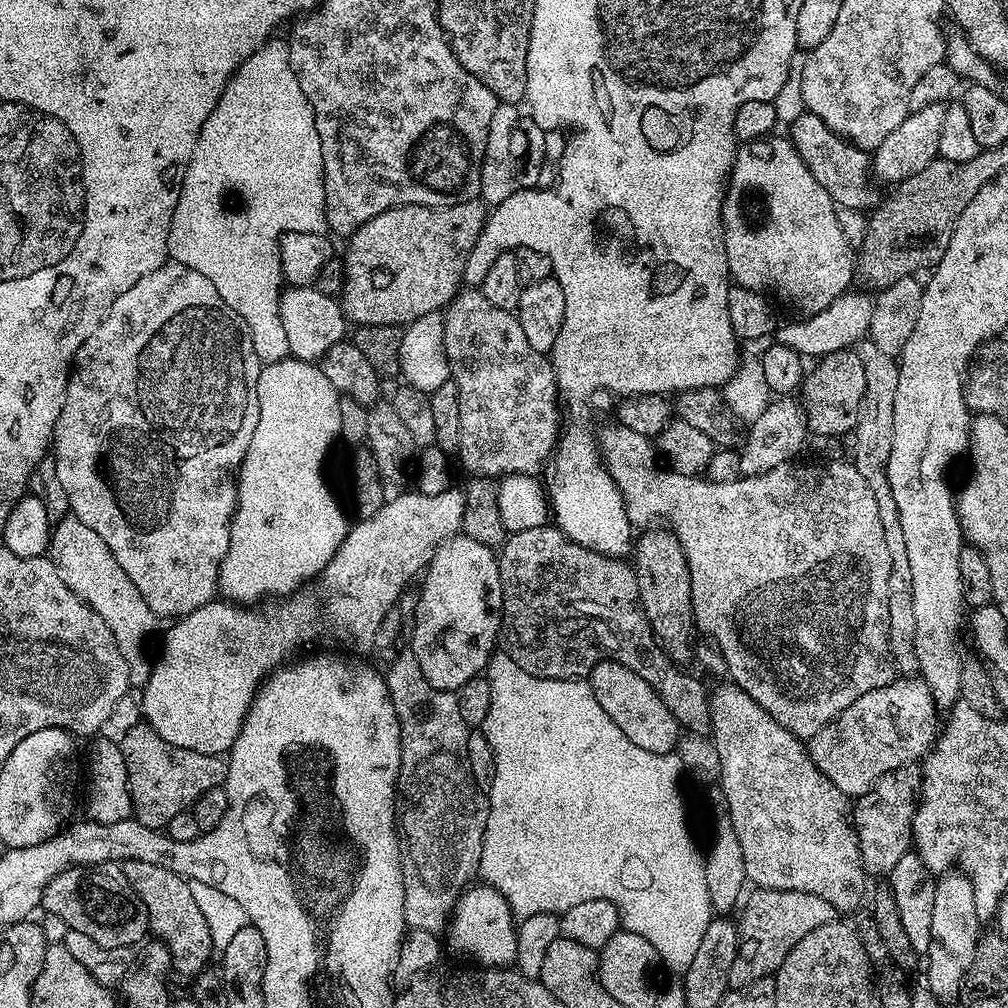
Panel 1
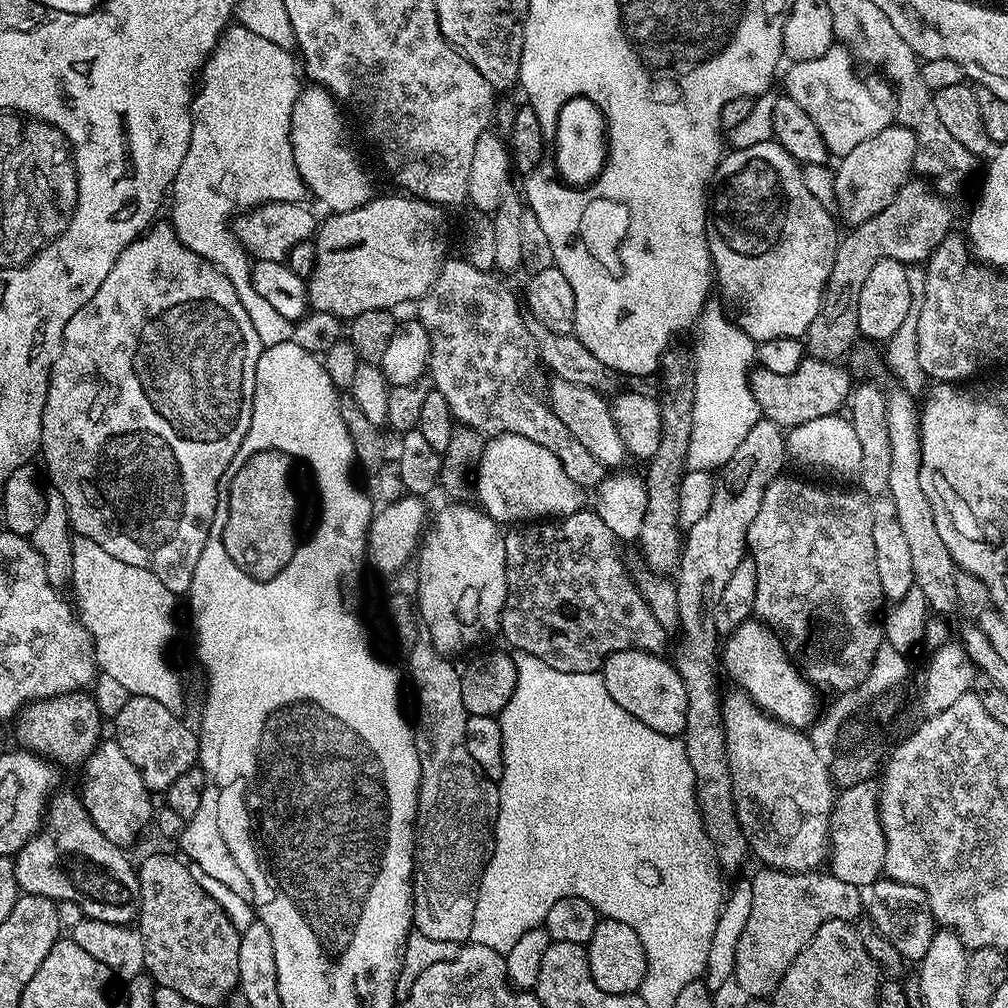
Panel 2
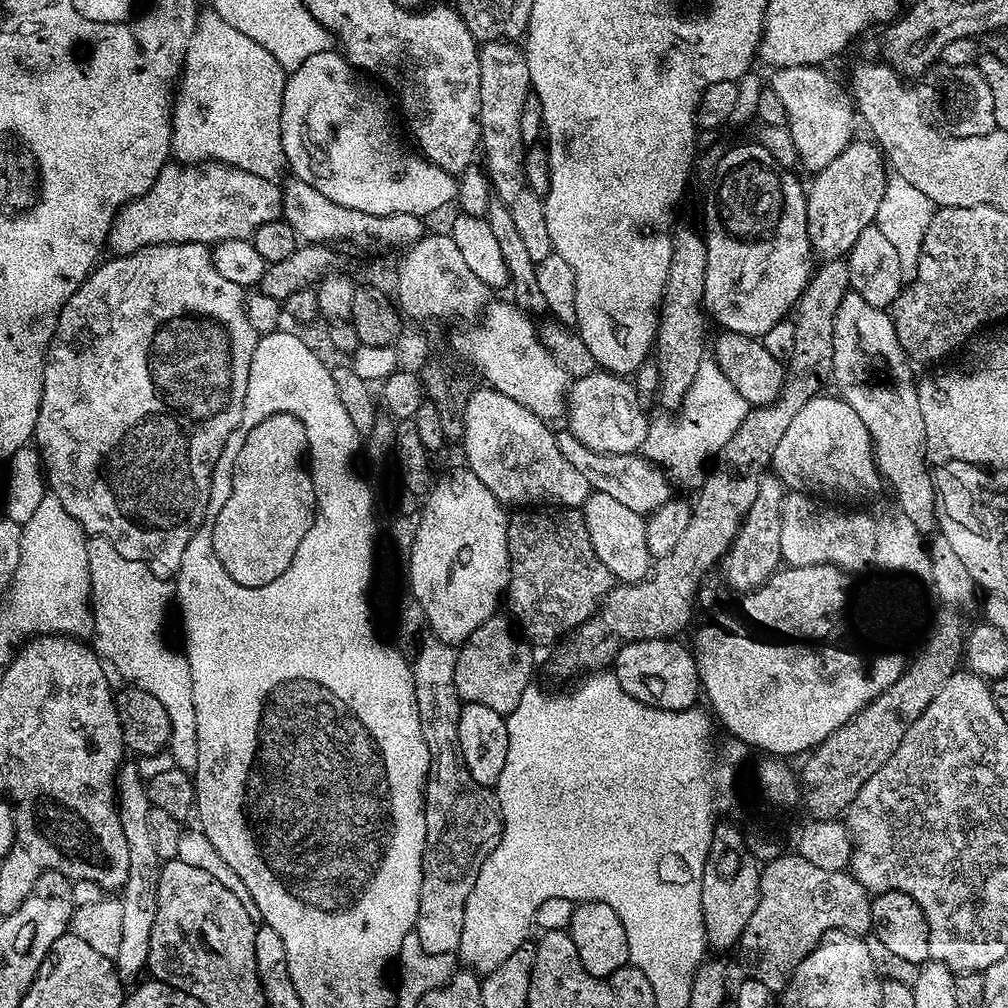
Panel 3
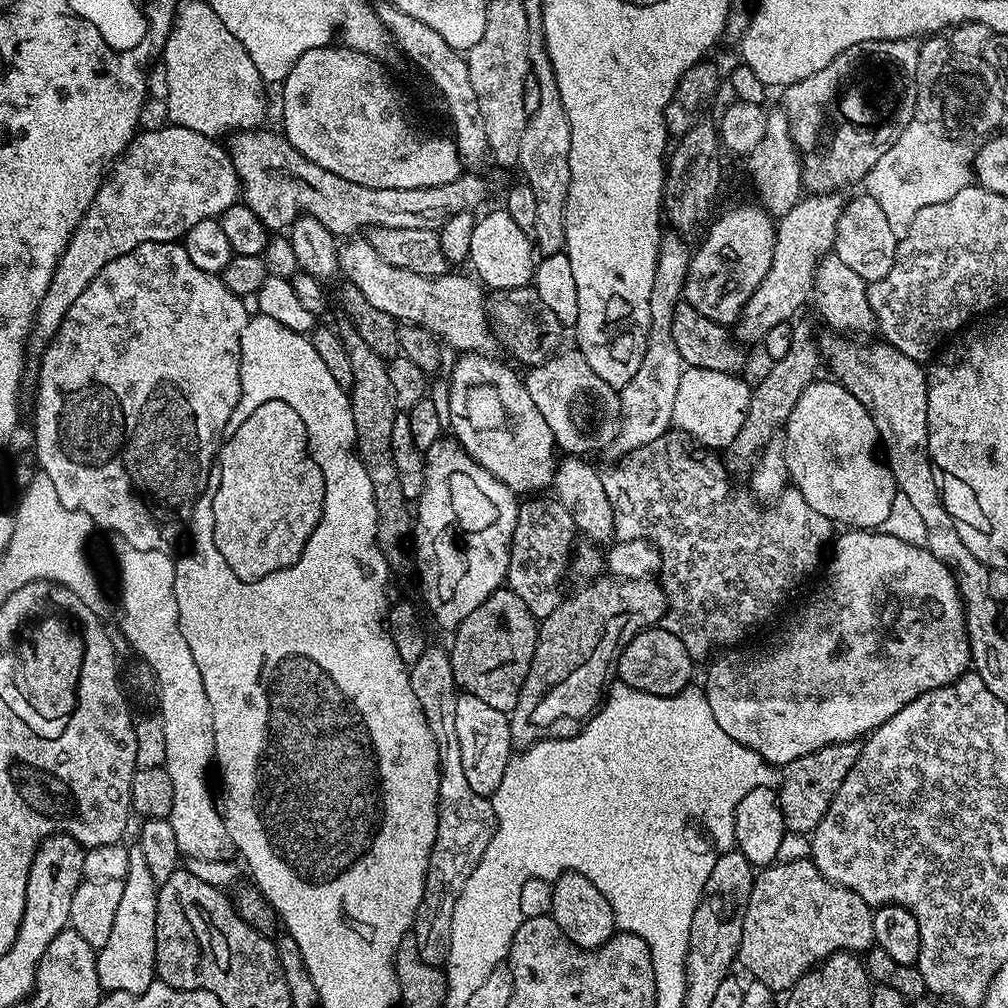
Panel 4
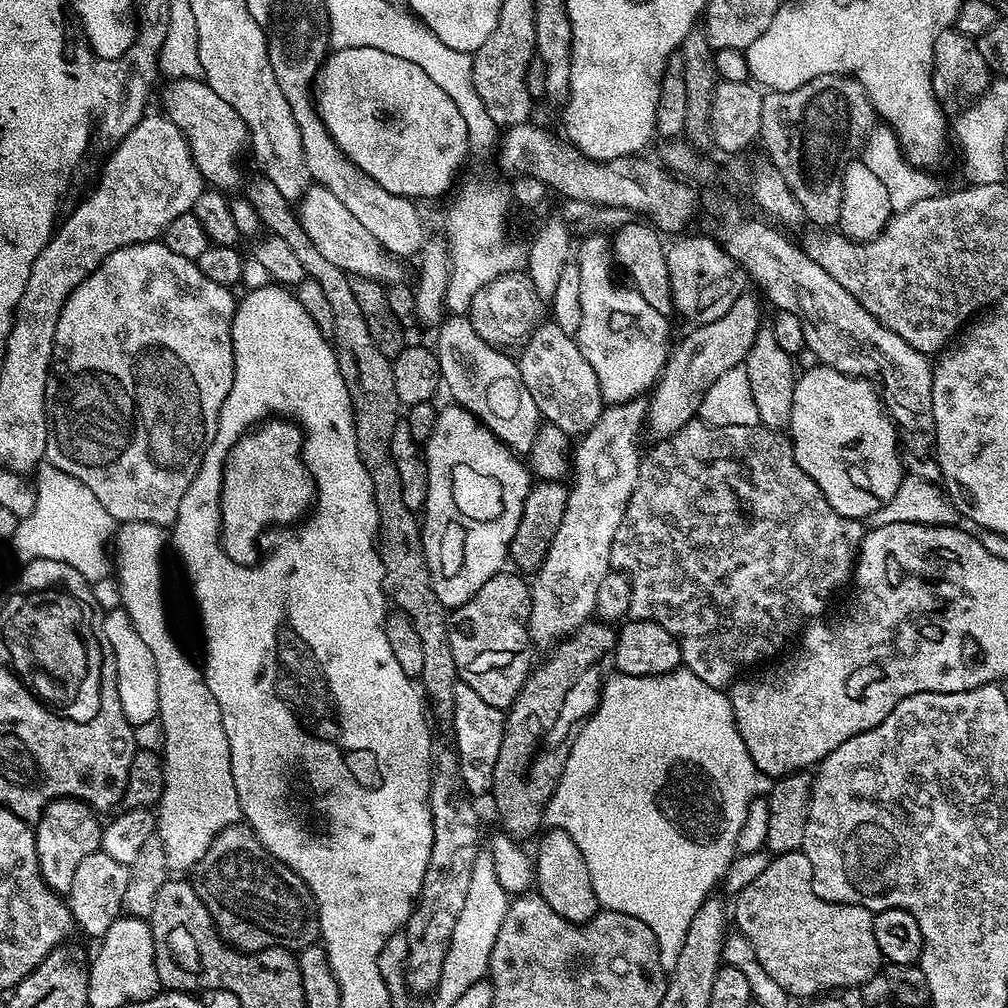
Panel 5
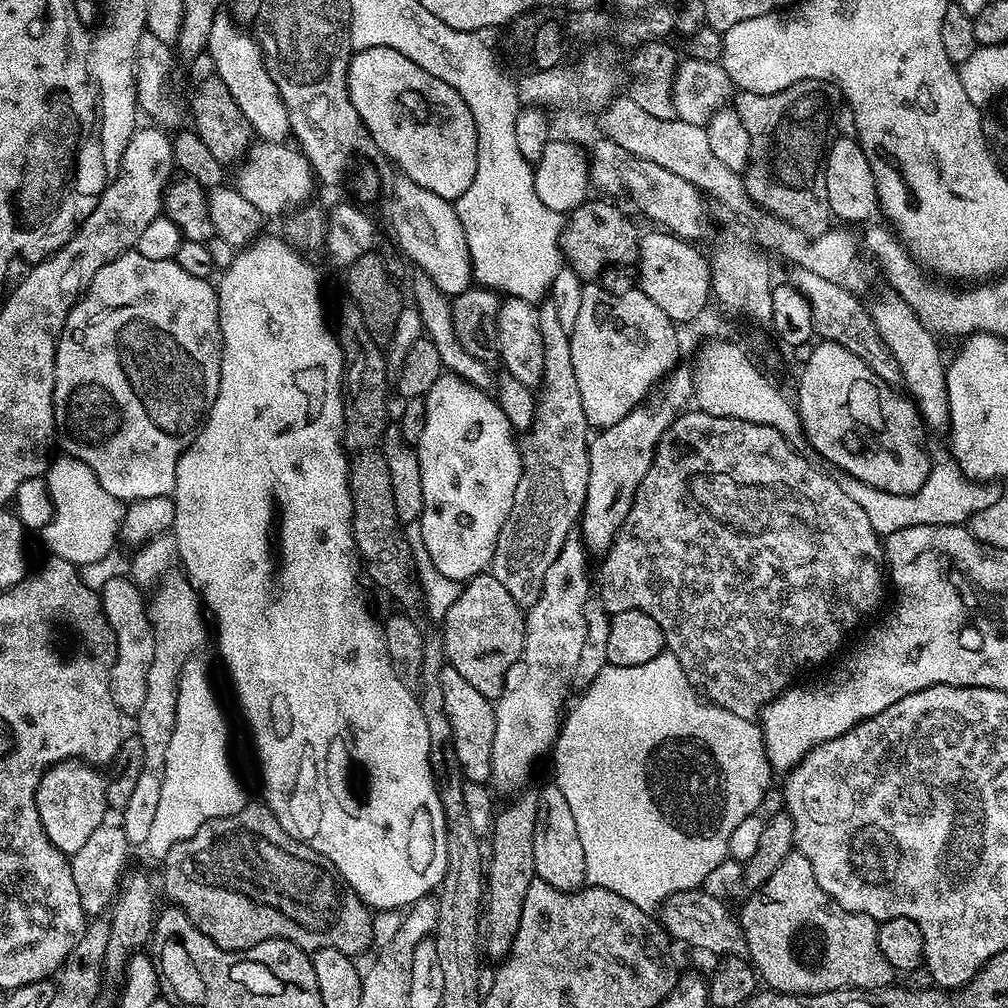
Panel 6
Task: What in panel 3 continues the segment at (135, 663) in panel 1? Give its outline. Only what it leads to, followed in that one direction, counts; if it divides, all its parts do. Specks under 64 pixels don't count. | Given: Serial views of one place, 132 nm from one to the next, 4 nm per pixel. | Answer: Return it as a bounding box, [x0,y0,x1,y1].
[88,536,198,770]

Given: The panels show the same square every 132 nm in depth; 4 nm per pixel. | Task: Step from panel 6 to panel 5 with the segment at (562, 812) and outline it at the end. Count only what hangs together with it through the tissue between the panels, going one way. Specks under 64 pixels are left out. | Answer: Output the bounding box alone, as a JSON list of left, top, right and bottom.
[534,828,598,924]

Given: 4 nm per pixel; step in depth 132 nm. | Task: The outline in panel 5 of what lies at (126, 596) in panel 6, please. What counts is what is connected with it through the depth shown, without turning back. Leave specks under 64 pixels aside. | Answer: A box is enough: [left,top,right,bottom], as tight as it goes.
[104,606,159,728]

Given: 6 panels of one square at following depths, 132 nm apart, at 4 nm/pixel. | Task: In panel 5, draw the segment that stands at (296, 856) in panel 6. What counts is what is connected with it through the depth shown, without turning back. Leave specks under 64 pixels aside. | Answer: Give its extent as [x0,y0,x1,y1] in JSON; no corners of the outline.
[190,822,318,954]

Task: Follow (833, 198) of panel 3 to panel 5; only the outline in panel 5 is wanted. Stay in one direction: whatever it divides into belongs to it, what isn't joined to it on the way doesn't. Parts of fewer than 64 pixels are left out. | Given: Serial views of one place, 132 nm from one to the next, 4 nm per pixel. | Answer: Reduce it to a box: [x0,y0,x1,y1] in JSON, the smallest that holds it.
[646,294,762,441]

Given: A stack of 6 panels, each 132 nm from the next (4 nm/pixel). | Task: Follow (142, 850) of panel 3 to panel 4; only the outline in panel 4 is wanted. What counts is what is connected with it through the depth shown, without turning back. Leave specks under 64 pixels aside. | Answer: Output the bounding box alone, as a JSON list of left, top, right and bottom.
[96,846,158,994]

